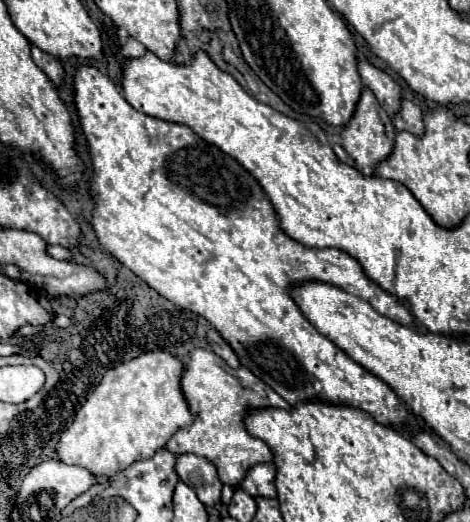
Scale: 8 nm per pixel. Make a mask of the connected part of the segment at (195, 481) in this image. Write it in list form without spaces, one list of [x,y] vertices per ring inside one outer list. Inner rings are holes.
[[[179,455],[175,465],[177,477],[195,489],[203,505],[215,505],[221,499],[223,483],[217,477],[217,469],[211,461],[199,455]]]

